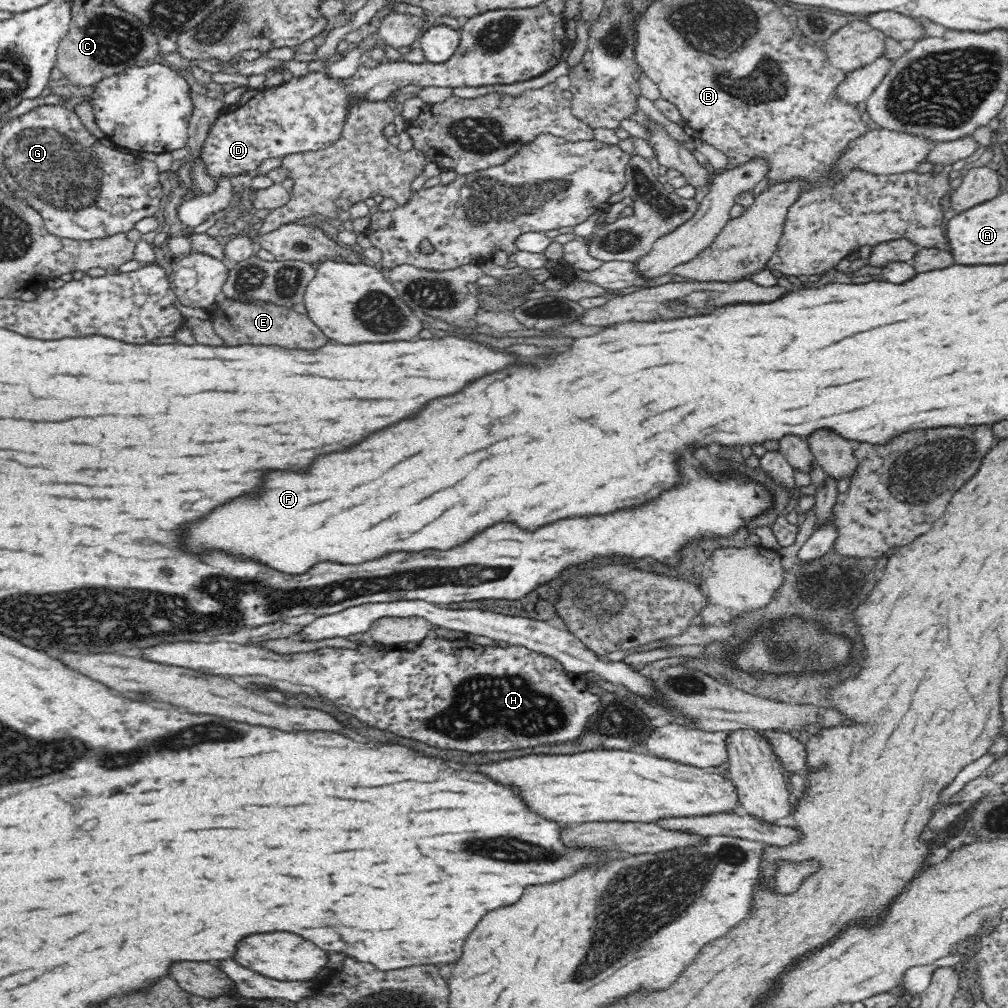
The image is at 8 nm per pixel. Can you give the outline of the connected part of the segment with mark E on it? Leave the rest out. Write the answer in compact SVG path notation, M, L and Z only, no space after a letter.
M221 296L209 310L209 320L214 333L226 346L278 344L290 350L316 350L330 342L306 313L278 305L274 301L262 301L262 299L242 301Z

